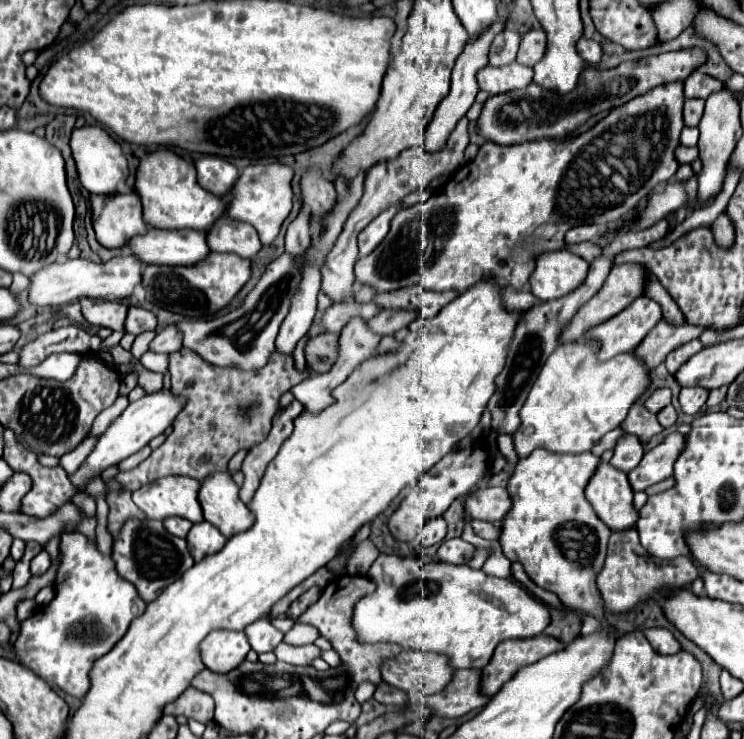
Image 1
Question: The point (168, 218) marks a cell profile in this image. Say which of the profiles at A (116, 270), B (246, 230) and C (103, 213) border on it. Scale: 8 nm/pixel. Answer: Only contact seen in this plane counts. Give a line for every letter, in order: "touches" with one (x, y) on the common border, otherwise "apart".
A: apart
B: touches (214, 221)
C: touches (141, 209)

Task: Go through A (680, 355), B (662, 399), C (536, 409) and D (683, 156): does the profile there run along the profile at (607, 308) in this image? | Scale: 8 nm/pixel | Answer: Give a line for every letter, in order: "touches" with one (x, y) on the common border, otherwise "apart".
A: apart
B: apart
C: touches (571, 341)
D: apart

